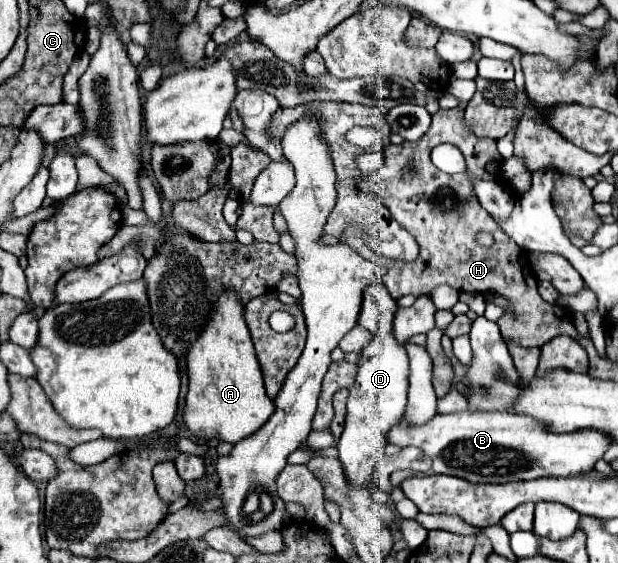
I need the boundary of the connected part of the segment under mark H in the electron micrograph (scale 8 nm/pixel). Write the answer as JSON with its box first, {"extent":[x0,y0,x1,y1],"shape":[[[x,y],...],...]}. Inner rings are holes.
{"extent":[340,107,566,347],"shape":[[[460,107],[440,109],[436,115],[432,115],[430,129],[418,141],[404,141],[402,145],[386,145],[382,151],[382,155],[384,155],[382,167],[378,171],[370,173],[368,177],[360,179],[358,189],[378,195],[382,199],[382,203],[388,207],[388,211],[392,213],[392,217],[396,217],[402,227],[408,227],[408,231],[412,231],[412,235],[416,237],[416,241],[420,245],[420,255],[414,261],[384,259],[382,255],[376,255],[370,247],[366,247],[362,243],[362,239],[358,239],[354,235],[346,237],[346,233],[342,233],[340,243],[352,247],[358,255],[362,255],[364,259],[368,259],[376,265],[376,275],[384,283],[384,287],[388,289],[392,299],[400,299],[408,293],[420,297],[420,295],[426,295],[430,289],[434,289],[440,283],[448,283],[450,287],[456,287],[458,291],[498,293],[500,297],[510,301],[512,311],[514,311],[514,313],[504,313],[498,319],[498,327],[500,327],[504,341],[506,343],[512,341],[522,347],[542,347],[544,343],[548,343],[552,339],[552,333],[566,333],[566,317],[560,311],[556,313],[556,305],[550,305],[540,297],[538,287],[536,287],[536,277],[532,275],[532,271],[528,271],[528,267],[524,267],[522,249],[516,247],[516,243],[512,243],[512,239],[508,239],[508,235],[504,235],[500,231],[500,227],[496,227],[494,219],[476,203],[476,197],[472,195],[472,189],[468,187],[468,173],[484,175],[484,179],[500,179],[502,159],[496,151],[496,143],[492,143],[492,139],[476,139],[476,135],[472,135],[472,131],[468,131],[468,127],[464,125],[462,117],[464,117],[464,109],[460,109]],[[440,143],[456,145],[462,151],[462,155],[466,159],[466,173],[446,175],[432,165],[430,151],[432,151],[432,147],[436,147]],[[478,231],[492,233],[492,237],[496,241],[492,249],[482,249],[480,245],[476,245],[474,237]]]}

